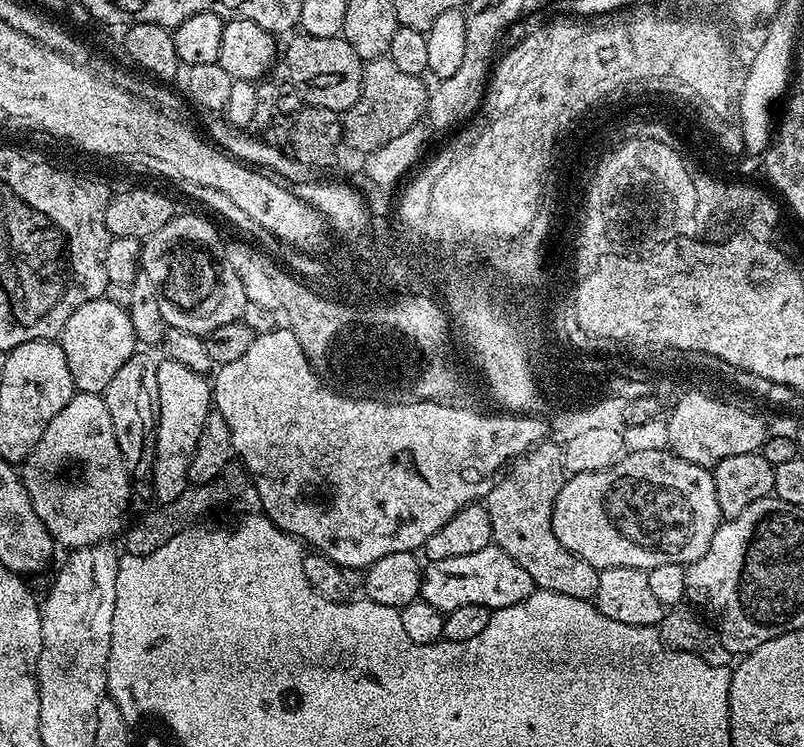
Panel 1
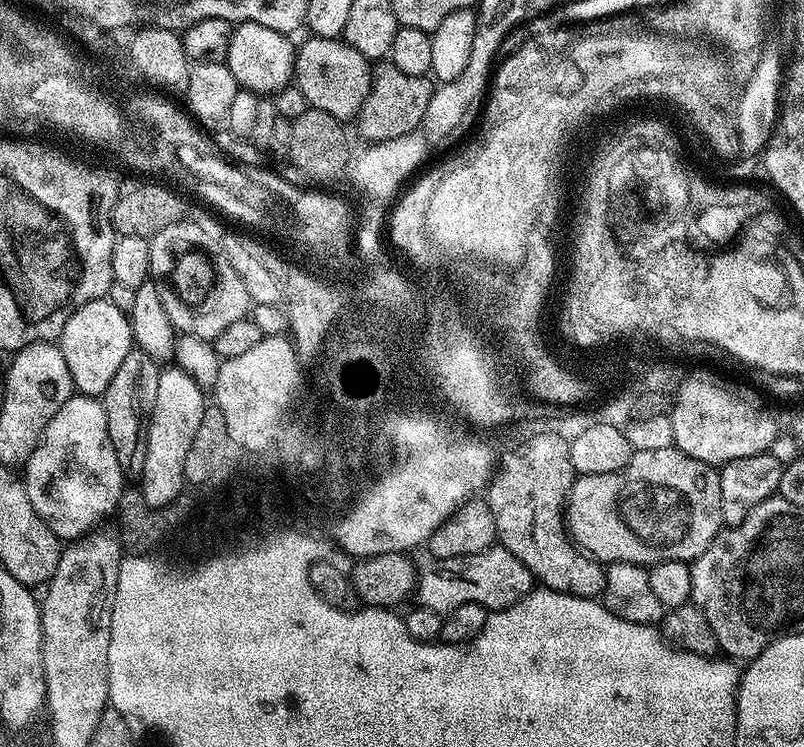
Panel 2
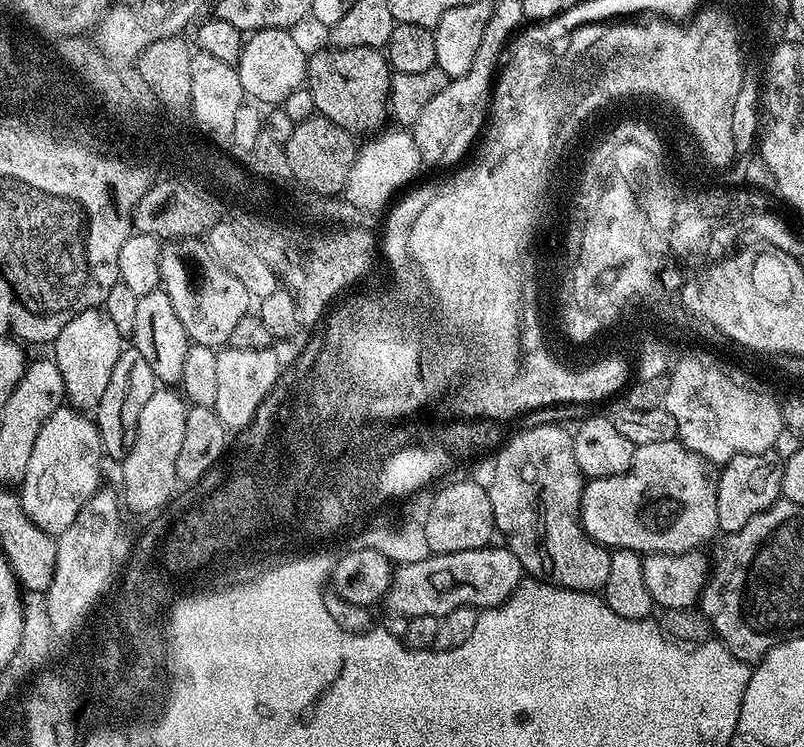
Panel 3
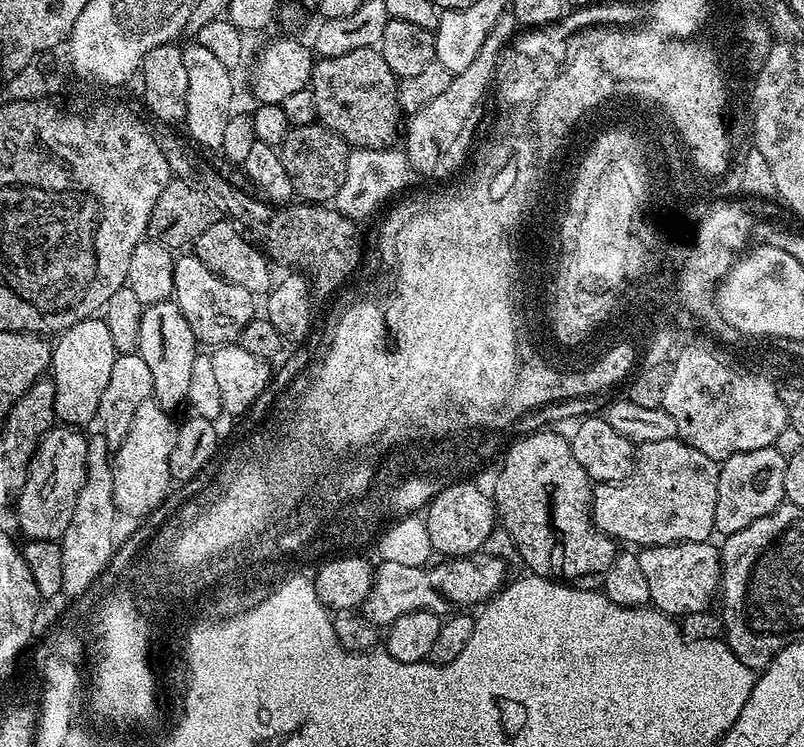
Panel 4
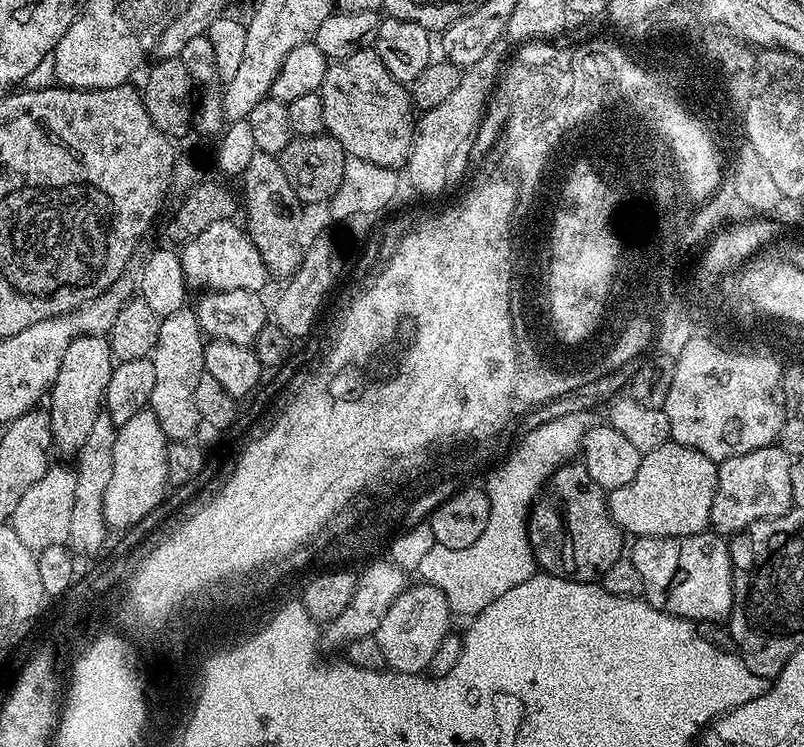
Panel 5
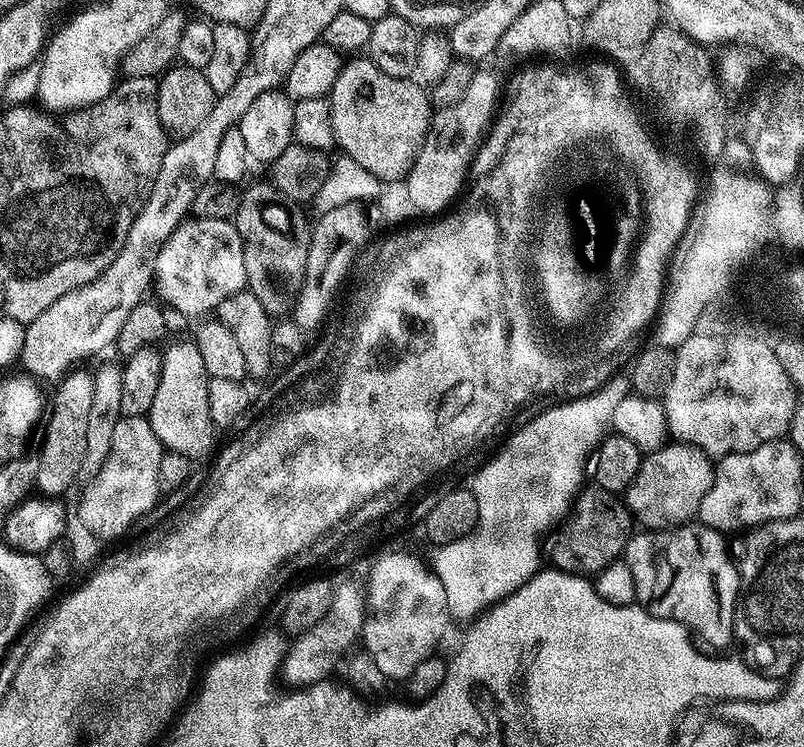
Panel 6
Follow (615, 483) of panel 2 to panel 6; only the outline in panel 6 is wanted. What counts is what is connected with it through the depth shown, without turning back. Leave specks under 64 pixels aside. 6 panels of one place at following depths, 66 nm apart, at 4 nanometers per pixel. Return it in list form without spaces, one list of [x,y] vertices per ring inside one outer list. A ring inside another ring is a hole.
[[[669,442],[657,452],[647,453],[626,493],[626,507],[633,521],[644,530],[671,530],[695,521],[702,498],[712,485],[713,471],[709,456],[689,444]]]

